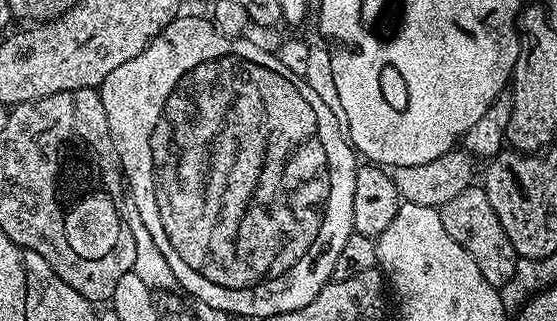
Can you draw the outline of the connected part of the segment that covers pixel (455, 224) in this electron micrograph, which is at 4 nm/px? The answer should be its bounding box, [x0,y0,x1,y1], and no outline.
[440,187,519,287]

